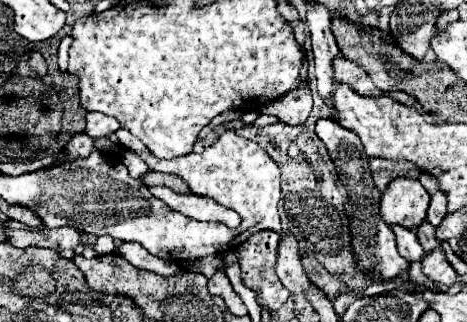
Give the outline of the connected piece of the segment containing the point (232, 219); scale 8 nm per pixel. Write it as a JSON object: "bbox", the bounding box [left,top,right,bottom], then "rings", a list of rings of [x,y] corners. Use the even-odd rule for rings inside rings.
{"bbox":[149,186,241,228],"rings":[[[155,186],[149,190],[153,196],[157,196],[159,200],[165,200],[173,210],[179,210],[181,214],[185,214],[189,218],[205,220],[205,222],[221,222],[221,224],[227,224],[229,228],[237,228],[241,222],[241,218],[237,216],[235,210],[229,210],[211,198],[203,198],[203,196],[195,196],[195,194],[179,196],[165,186]]]}

